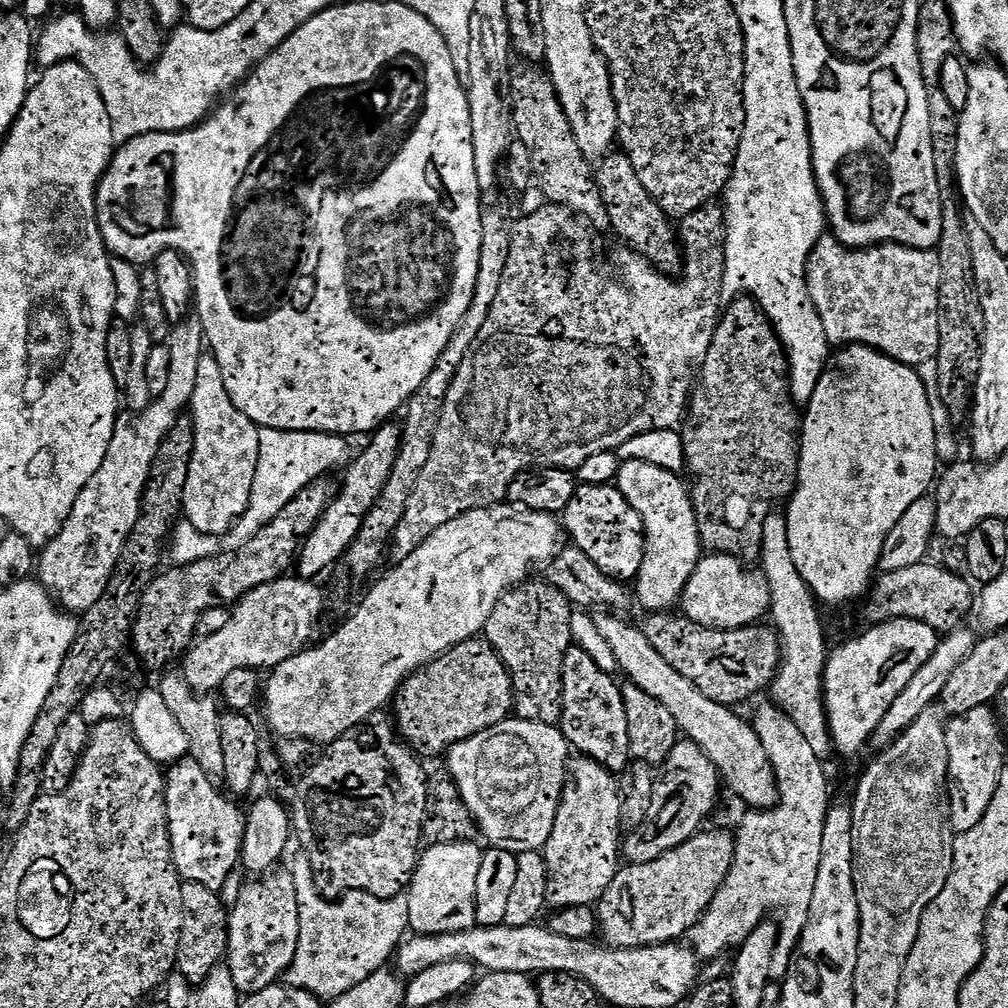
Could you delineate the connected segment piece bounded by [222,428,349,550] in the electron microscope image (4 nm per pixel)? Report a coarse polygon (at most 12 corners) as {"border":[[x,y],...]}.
{"border":[[260,428],[240,548],[306,486],[349,459],[331,432]]}

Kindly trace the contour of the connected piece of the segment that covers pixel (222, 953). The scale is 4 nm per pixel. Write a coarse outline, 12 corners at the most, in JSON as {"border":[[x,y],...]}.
{"border":[[181,883],[175,971],[199,986],[228,954],[221,893]]}

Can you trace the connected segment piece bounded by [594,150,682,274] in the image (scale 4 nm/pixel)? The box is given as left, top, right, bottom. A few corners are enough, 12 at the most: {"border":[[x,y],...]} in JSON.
{"border":[[623,150],[595,165],[607,227],[656,271],[681,271],[673,221]]}

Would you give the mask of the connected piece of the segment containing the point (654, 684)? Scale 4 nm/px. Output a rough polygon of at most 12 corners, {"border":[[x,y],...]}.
{"border":[[616,614],[596,632],[616,664],[755,811],[779,803],[747,719],[678,674]]}

